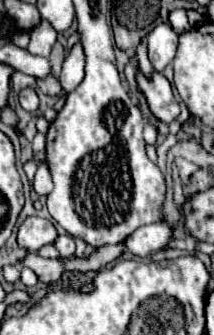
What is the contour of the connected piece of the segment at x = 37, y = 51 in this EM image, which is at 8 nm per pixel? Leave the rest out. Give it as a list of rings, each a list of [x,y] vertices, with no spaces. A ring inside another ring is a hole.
[[[41,21],[37,27],[31,29],[31,41],[29,41],[27,51],[33,55],[47,57],[55,41],[57,41],[57,31],[51,27],[49,21]]]

